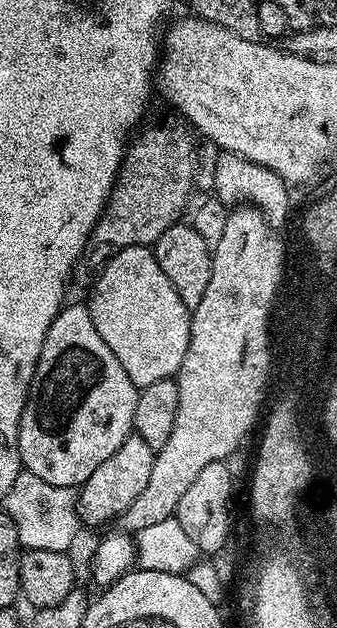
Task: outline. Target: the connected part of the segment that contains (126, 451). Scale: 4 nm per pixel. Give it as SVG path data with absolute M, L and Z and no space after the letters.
M131 436L88 476L85 484L78 489L78 519L83 527L106 526L110 521L121 519L122 514L144 492L148 480L152 477L152 464L154 463L155 451L144 444L137 436Z

